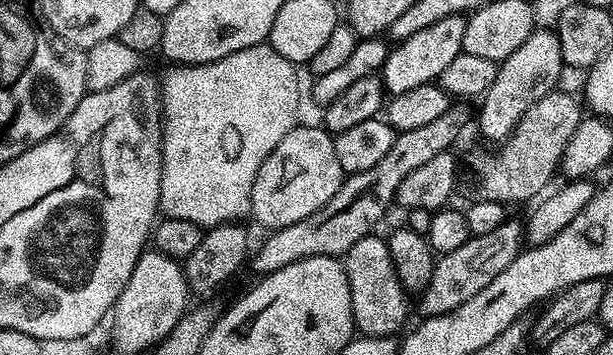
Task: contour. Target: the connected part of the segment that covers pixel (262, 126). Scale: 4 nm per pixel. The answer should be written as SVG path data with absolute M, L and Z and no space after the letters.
M267 43L243 47L243 51L235 51L223 59L213 61L209 65L179 65L170 68L170 73L160 78L161 87L161 111L163 114L163 124L161 127L161 204L160 212L165 217L175 219L187 219L190 223L195 223L202 227L212 227L214 225L227 225L240 222L241 217L248 218L251 213L251 187L255 187L255 175L259 167L263 167L263 159L279 147L283 135L291 131L299 124L297 108L301 105L301 85L297 82L298 66L293 62L283 59L279 51L275 51Z

